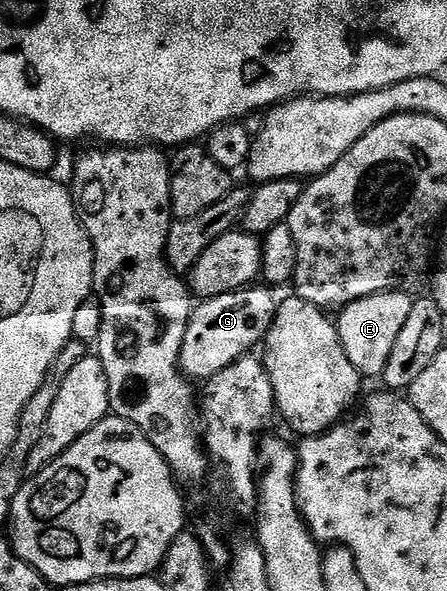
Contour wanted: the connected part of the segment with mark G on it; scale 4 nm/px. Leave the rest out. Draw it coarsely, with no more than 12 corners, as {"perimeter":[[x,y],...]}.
{"perimeter":[[251,284],[191,311],[179,368],[206,380],[266,338],[278,301]]}

